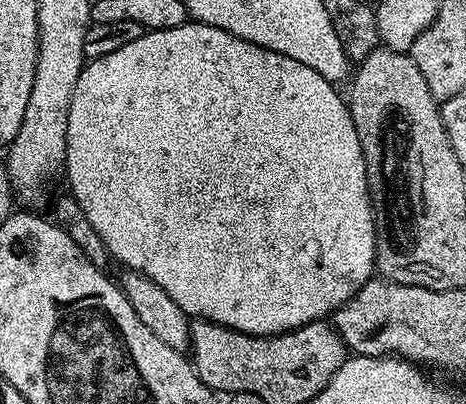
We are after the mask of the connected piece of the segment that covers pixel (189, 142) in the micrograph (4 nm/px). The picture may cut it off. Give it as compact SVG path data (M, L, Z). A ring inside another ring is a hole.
M187 20L182 26L176 26L170 30L145 30L139 36L139 40L131 40L131 44L118 48L116 52L110 52L108 56L86 61L81 70L79 80L75 80L75 92L71 96L71 108L67 116L67 148L65 149L65 164L63 174L69 177L68 193L78 202L79 207L87 214L87 219L95 228L95 232L102 238L103 244L109 251L110 259L122 262L125 270L134 270L159 284L179 308L188 314L190 319L217 322L220 326L226 326L232 330L238 330L244 334L270 337L275 334L286 334L288 330L298 330L308 322L320 322L328 319L344 302L351 300L363 284L375 274L375 259L377 256L377 229L373 223L373 204L369 200L369 181L365 171L365 157L363 148L359 144L359 136L355 132L353 117L349 111L346 99L337 95L338 87L329 82L315 68L307 68L307 64L299 64L299 60L291 60L291 56L283 56L279 52L271 52L259 44L251 44L247 40L239 40L239 36L231 36L231 32L223 32L223 28L208 26L202 22Z

